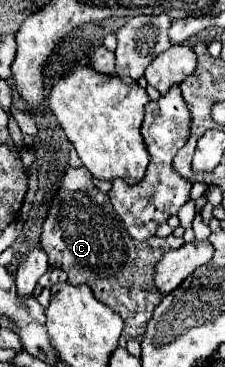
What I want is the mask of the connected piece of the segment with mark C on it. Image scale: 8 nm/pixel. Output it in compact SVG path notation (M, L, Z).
M65 167L61 187L55 191L49 213L41 233L41 249L49 257L49 265L63 269L69 275L71 285L89 285L93 295L117 311L125 321L127 337L143 337L145 327L153 315L153 309L161 301L153 285L153 273L157 261L171 249L183 245L183 237L151 237L145 243L133 241L125 233L121 217L111 207L109 195L101 193L93 185L93 175L85 169Z

